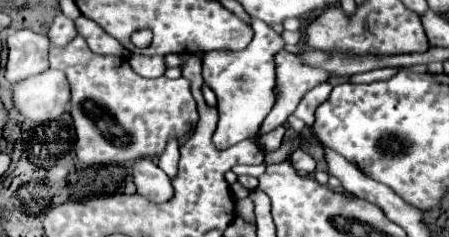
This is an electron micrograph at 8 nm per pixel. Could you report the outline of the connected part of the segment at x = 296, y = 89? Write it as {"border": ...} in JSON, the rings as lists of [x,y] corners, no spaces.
{"border":[[[282,50],[276,56],[276,82],[278,82],[278,102],[272,112],[262,123],[259,135],[272,131],[272,128],[286,122],[286,118],[296,110],[298,102],[304,98],[308,90],[328,80],[326,70],[314,70],[314,66],[306,66],[296,54]]]}

